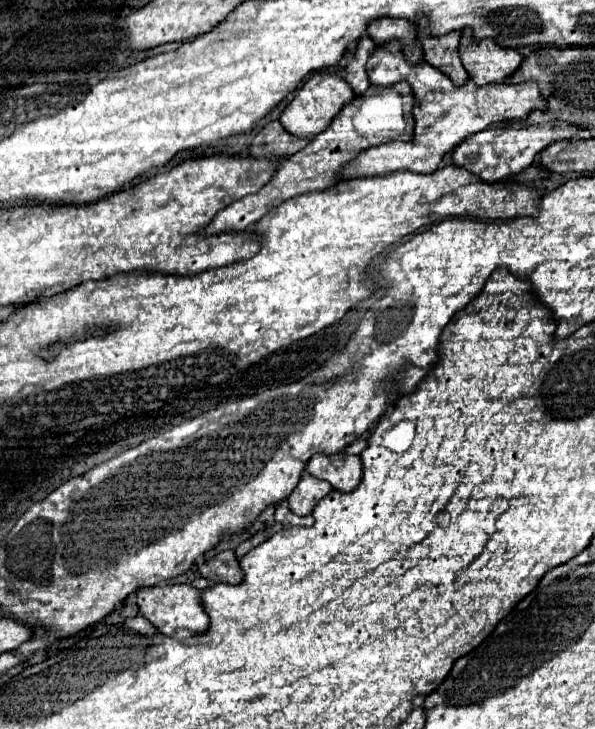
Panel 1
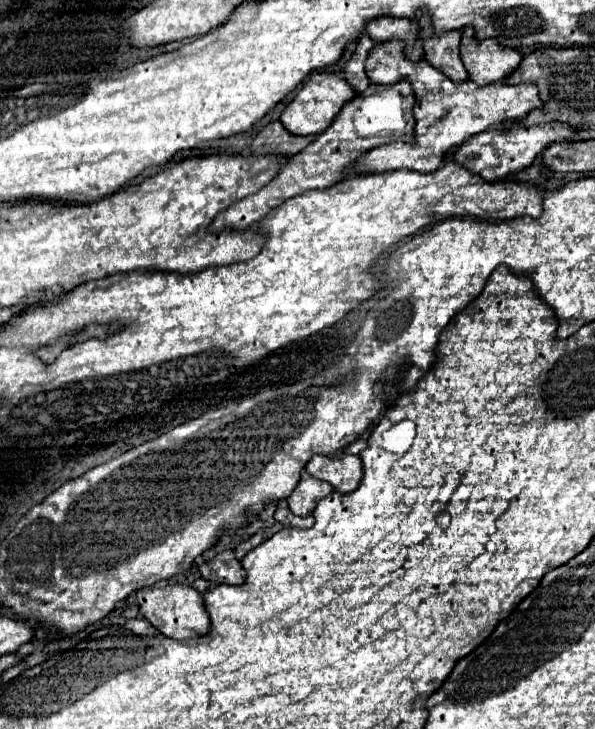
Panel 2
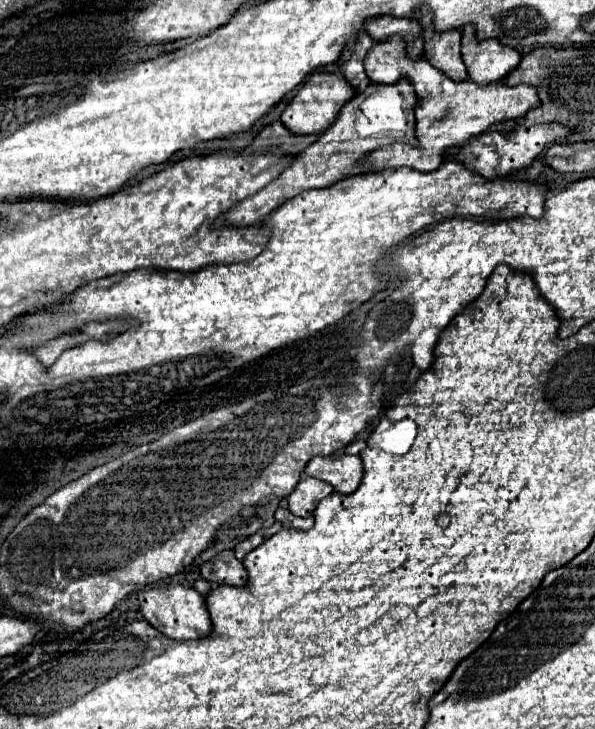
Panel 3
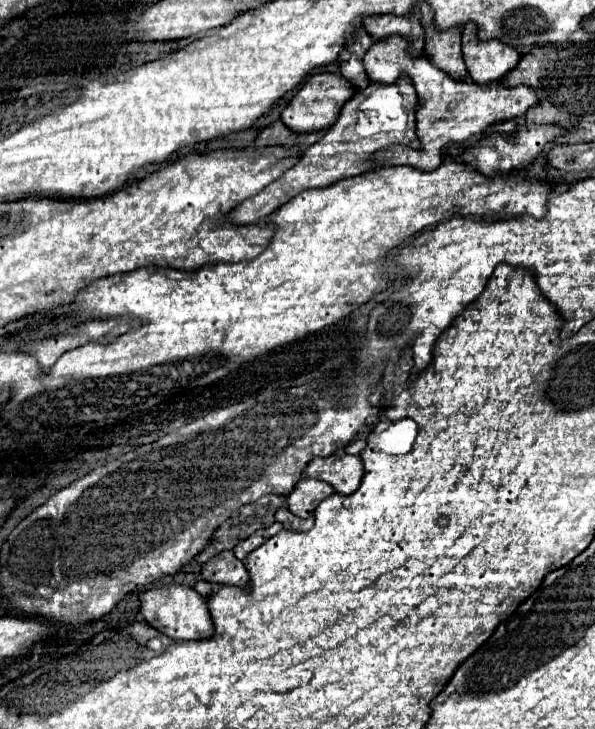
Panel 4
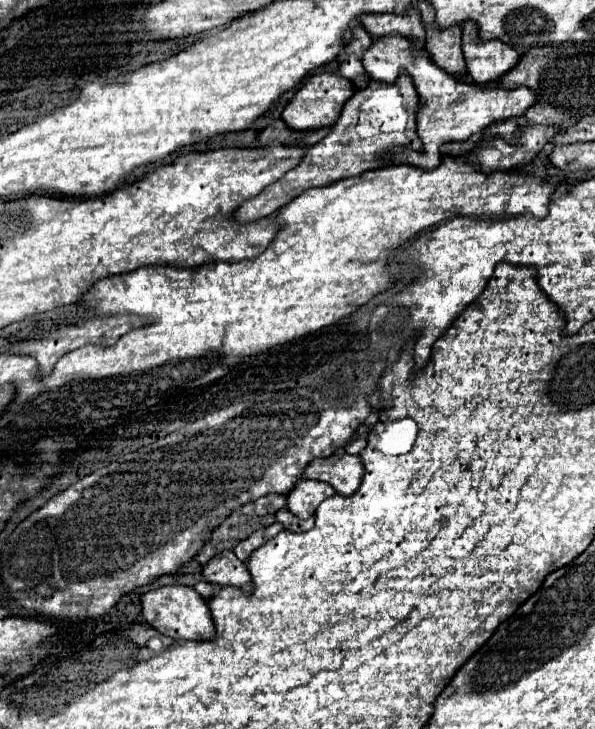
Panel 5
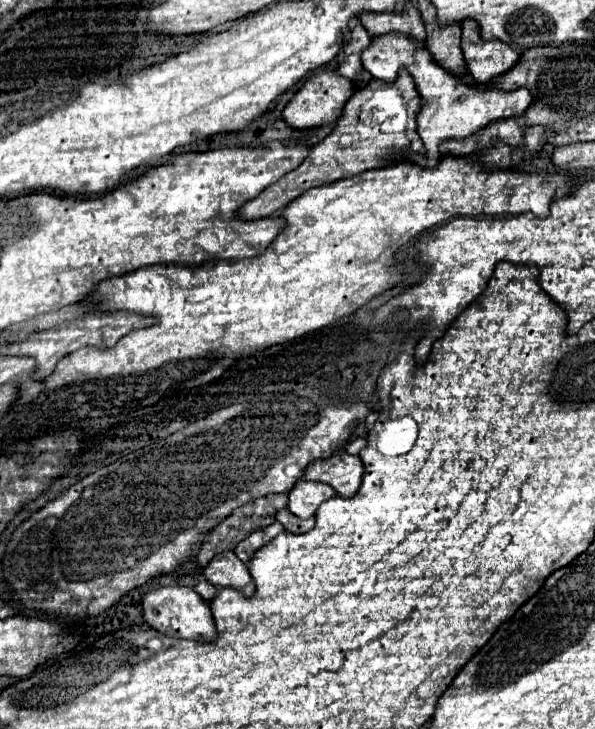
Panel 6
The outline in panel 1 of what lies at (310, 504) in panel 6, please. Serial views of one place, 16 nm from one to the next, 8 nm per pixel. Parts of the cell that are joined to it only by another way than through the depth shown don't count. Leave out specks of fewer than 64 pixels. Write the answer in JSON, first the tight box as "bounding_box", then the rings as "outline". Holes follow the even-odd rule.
{"bounding_box":[288,474,332,516],"outline":[[[304,474],[294,488],[294,492],[288,498],[288,506],[298,516],[312,514],[314,506],[332,490],[332,486],[320,478],[312,478],[310,474]]]}

